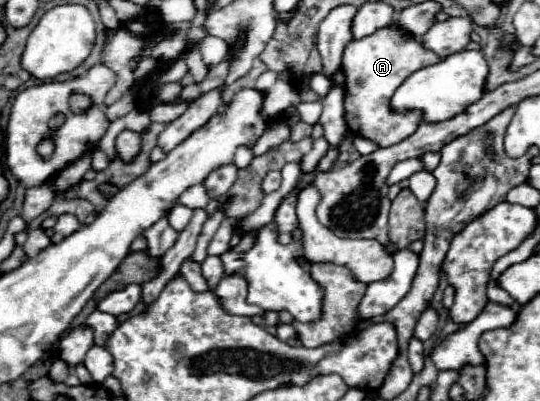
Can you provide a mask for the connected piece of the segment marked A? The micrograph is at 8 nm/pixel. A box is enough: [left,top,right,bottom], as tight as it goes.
[341,25,443,147]

